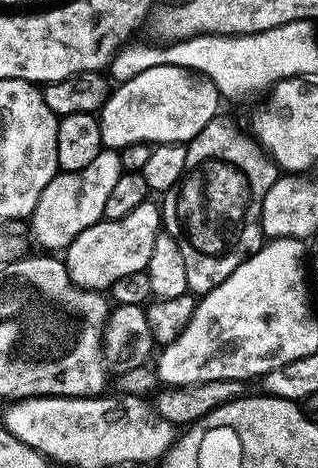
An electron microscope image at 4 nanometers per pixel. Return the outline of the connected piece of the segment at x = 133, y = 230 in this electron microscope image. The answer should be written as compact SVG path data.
M147 198L132 214L124 214L119 220L105 218L88 226L64 249L64 263L72 282L78 288L90 288L94 292L108 290L112 282L125 278L127 274L144 272L148 258L152 258L152 246L162 228L162 214L157 203Z

